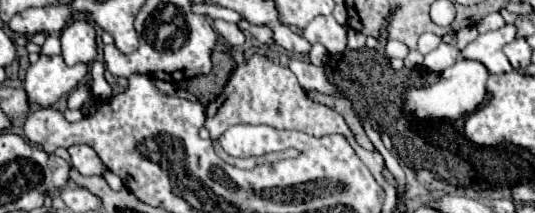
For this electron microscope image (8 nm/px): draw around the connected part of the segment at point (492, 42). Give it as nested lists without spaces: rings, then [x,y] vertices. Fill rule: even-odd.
[[[507,24],[505,28],[501,30],[495,30],[495,32],[485,32],[485,34],[479,34],[473,42],[469,42],[461,52],[459,56],[461,58],[467,58],[467,60],[477,60],[481,62],[489,74],[509,74],[513,72],[513,66],[509,64],[507,56],[503,54],[503,46],[511,40],[515,40],[515,26],[513,24]]]

